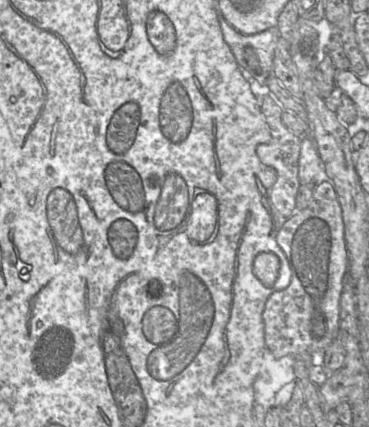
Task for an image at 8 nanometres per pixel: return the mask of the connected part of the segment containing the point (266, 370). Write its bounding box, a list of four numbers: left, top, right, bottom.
[254,347,296,411]

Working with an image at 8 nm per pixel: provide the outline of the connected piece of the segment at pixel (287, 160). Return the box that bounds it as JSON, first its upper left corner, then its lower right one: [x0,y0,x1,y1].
[256,93,305,218]

